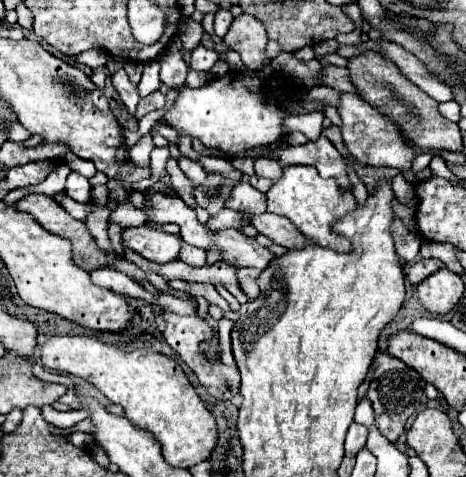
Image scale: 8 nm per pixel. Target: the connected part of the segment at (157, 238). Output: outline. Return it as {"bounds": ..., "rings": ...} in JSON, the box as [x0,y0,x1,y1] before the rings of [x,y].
{"bounds":[121,224,181,264],"rings":[[[149,224],[123,228],[121,240],[129,250],[141,254],[143,258],[151,262],[165,264],[165,262],[173,262],[179,258],[181,238],[167,234],[161,228],[151,228]]]}

